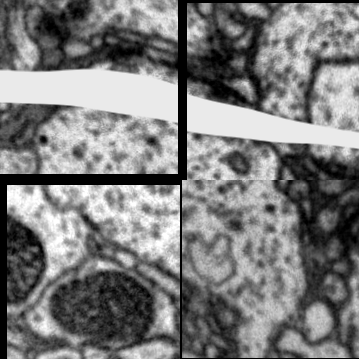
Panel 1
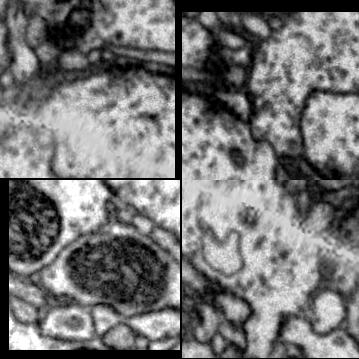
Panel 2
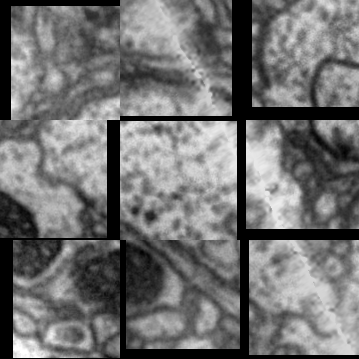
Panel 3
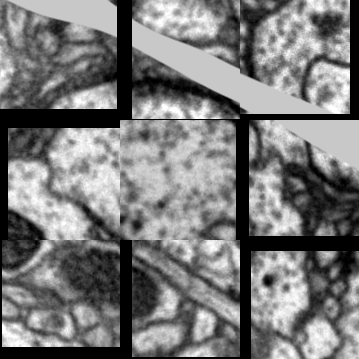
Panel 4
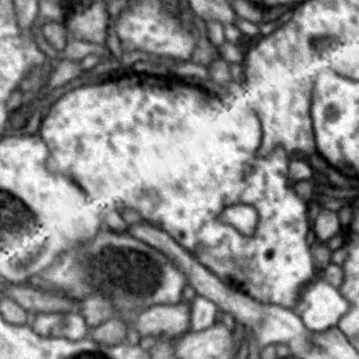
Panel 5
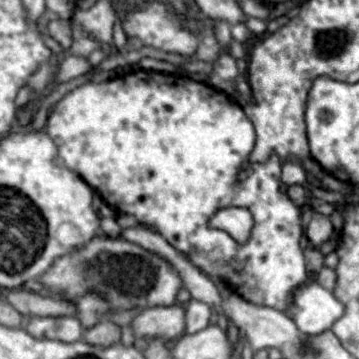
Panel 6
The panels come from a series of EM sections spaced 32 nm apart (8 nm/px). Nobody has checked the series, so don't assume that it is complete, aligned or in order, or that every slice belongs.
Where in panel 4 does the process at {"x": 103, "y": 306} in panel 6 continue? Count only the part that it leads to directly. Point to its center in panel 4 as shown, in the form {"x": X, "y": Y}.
{"x": 86, "y": 315}

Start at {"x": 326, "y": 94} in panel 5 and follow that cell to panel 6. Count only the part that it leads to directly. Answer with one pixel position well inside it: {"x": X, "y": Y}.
{"x": 347, "y": 126}

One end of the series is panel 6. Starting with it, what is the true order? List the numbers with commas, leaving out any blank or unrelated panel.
6, 5, 4, 3, 2, 1

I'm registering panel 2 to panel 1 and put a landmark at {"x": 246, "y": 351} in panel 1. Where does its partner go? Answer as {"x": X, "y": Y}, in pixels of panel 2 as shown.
{"x": 253, "y": 343}

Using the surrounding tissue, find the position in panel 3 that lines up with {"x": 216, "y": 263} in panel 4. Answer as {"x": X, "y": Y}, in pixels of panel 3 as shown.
{"x": 221, "y": 250}

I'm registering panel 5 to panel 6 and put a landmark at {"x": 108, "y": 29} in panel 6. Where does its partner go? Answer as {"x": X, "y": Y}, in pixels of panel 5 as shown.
{"x": 102, "y": 32}

